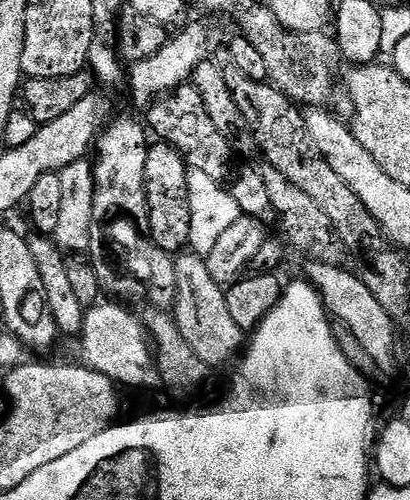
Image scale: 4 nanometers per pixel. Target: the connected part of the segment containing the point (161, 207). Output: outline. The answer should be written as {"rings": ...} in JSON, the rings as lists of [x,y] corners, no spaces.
{"rings":[[[165,140],[155,141],[146,151],[144,188],[146,189],[146,211],[150,217],[148,231],[148,237],[152,240],[150,242],[173,256],[185,251],[190,245],[190,233],[192,232],[188,167],[182,153],[169,146]]]}

